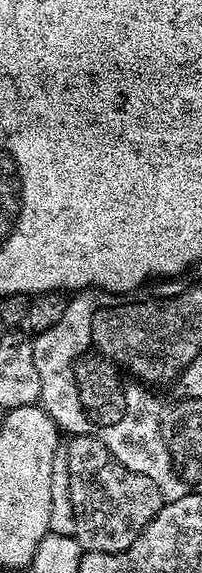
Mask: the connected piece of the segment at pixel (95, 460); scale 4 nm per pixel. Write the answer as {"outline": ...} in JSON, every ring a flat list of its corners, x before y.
{"outline":[[73,435,68,441,67,448,66,445,64,448,64,461,75,522,74,538,84,552,115,554,126,551,165,505,166,499,148,476,124,468,102,441,90,435]]}

